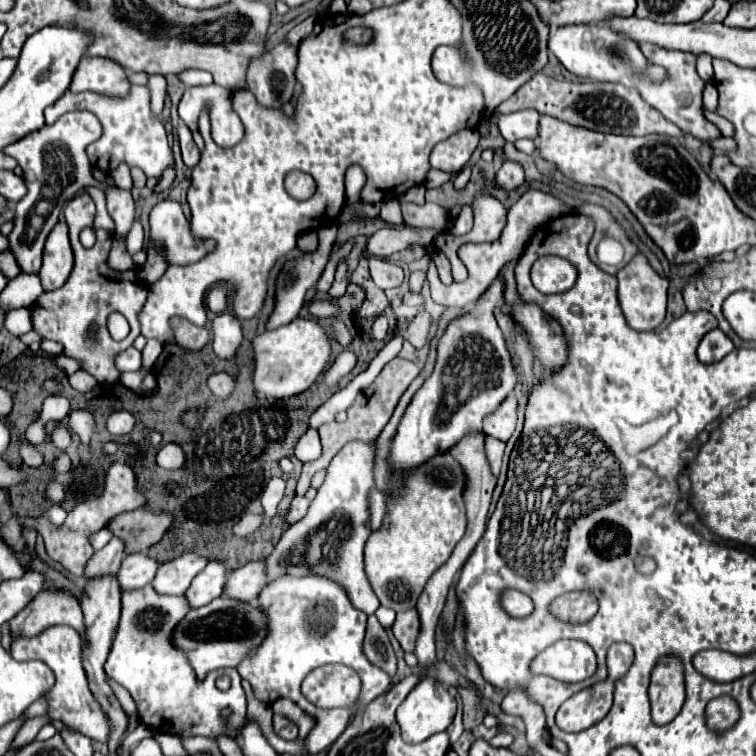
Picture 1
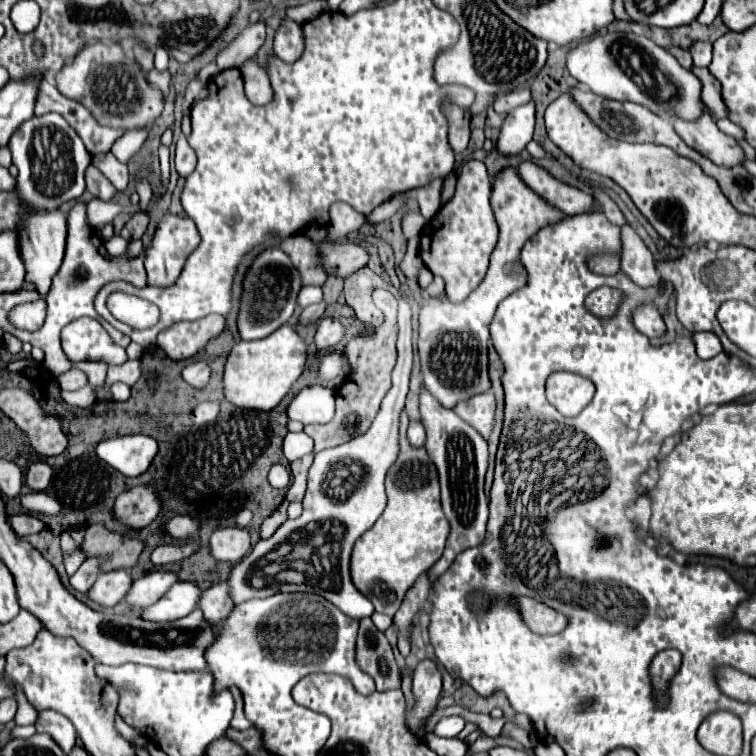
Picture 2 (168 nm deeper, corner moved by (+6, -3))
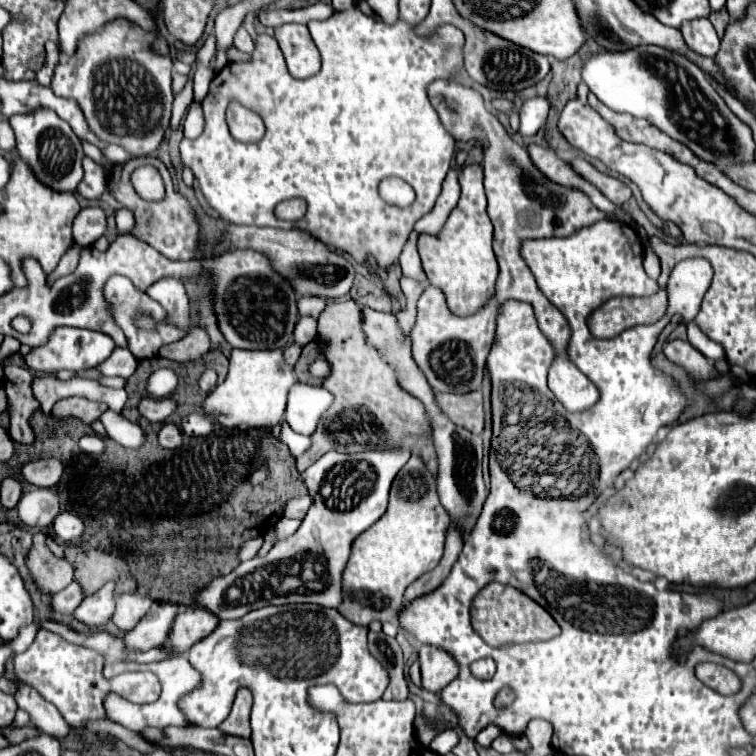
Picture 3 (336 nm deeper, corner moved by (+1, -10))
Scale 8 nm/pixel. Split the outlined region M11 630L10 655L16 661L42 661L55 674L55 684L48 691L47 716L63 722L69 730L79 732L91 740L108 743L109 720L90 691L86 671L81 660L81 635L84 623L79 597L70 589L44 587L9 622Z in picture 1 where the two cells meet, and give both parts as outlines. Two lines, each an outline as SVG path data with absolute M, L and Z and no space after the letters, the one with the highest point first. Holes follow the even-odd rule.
M44 587L9 622L11 637L17 634L36 636L55 625L71 626L83 635L84 623L79 597L70 589Z
M55 625L42 630L39 635L13 637L10 655L16 661L42 661L55 674L55 684L48 691L49 708L47 716L63 722L69 730L79 732L91 740L108 743L109 720L102 712L100 704L90 691L86 671L81 660L81 634L77 629L66 625Z

